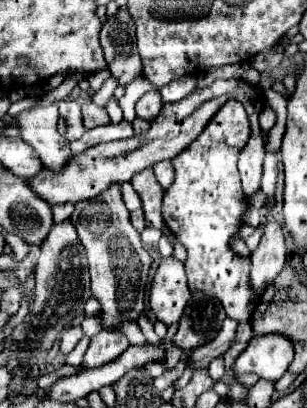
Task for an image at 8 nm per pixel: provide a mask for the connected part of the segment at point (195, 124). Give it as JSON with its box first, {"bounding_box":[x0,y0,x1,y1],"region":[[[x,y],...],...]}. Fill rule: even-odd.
{"bounding_box":[27,79,265,205],"region":[[[217,79],[213,85],[209,85],[205,89],[197,89],[181,101],[165,103],[159,117],[151,123],[151,127],[147,131],[133,135],[129,139],[99,143],[99,145],[75,155],[73,159],[69,159],[69,163],[65,163],[65,167],[61,167],[61,171],[57,171],[57,175],[53,175],[53,171],[45,171],[45,167],[43,167],[41,173],[35,175],[33,179],[27,179],[27,183],[29,183],[29,187],[33,187],[35,195],[41,195],[41,199],[45,199],[51,205],[93,199],[95,195],[105,191],[109,185],[131,181],[131,177],[137,171],[179,155],[203,131],[205,123],[209,123],[209,119],[213,119],[213,115],[229,99],[241,101],[249,113],[249,119],[251,119],[251,139],[239,157],[239,173],[241,173],[241,181],[243,181],[243,191],[247,197],[251,197],[255,191],[259,191],[261,175],[263,175],[265,143],[263,143],[263,131],[259,127],[259,113],[265,107],[265,101],[253,85],[249,85],[241,79],[229,79],[229,81]]]}

